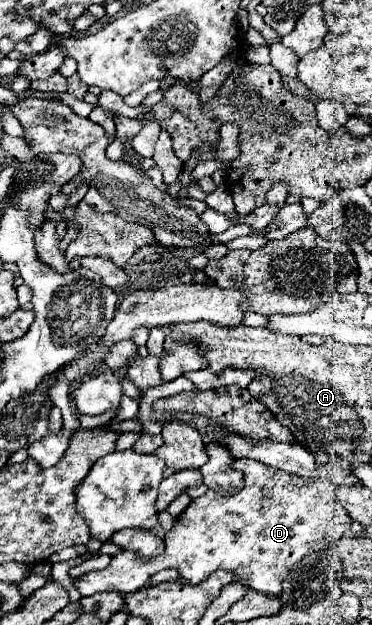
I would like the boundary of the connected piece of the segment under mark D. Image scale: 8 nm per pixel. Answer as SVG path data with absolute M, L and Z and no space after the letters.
M235 459L233 467L245 475L241 493L219 495L207 491L203 497L193 499L165 535L165 553L153 559L141 559L133 551L119 551L111 557L109 567L81 575L75 581L81 597L103 591L117 591L121 595L139 591L147 585L151 575L169 567L179 569L181 577L191 585L197 585L211 573L223 569L233 573L235 581L251 589L279 597L281 583L303 555L315 555L329 545L335 545L333 553L339 555L337 545L341 535L353 531L351 517L337 501L335 487L327 479L299 479L297 475L251 459Z

